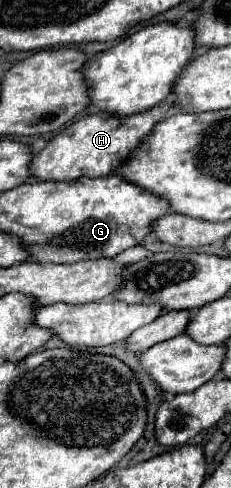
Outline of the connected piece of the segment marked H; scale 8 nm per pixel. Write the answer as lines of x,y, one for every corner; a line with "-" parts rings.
160,105
126,119
106,117
106,115
88,115
72,125
64,127
56,137
52,137
42,151
38,151
30,161
30,177
38,181
74,181
78,177
102,177
108,175
126,159
132,149
144,139
152,127
166,117
166,111
172,105

